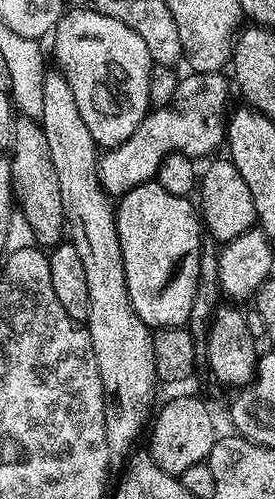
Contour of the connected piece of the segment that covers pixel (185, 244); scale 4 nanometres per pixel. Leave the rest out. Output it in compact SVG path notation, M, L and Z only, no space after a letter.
M153 181L119 196L114 210L134 313L150 329L184 327L198 289L202 250L202 220L193 200L166 193L158 181Z

